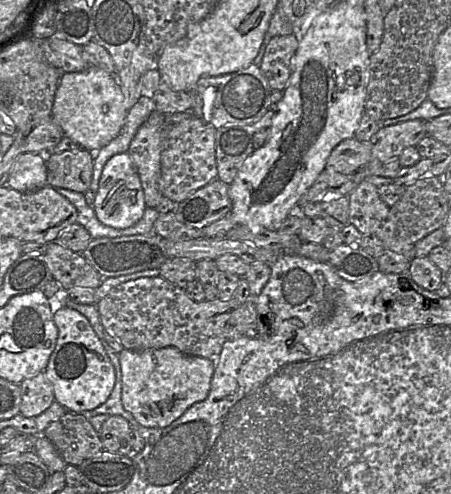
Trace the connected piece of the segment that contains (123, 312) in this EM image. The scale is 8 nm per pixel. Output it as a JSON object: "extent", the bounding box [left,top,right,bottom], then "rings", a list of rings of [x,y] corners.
{"extent":[97,277,242,370],"rings":[[[144,277],[113,287],[97,303],[100,321],[106,332],[115,336],[124,349],[144,350],[175,347],[181,352],[214,361],[214,370],[225,338],[225,325],[242,305],[237,299],[197,302],[165,278]]]}

